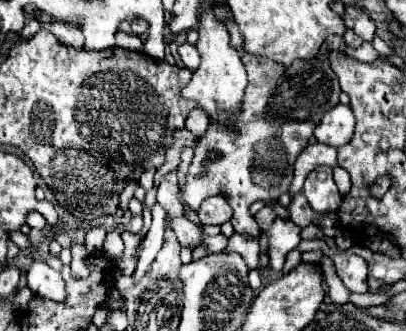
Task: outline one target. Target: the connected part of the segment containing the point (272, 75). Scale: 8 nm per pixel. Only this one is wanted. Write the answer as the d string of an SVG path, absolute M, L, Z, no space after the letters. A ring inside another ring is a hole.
M325 49L313 61L295 61L289 69L249 53L241 53L241 61L249 77L245 101L241 105L241 137L233 141L229 133L221 133L221 129L209 125L207 133L195 147L183 189L183 201L191 209L199 209L201 199L219 193L227 195L233 209L230 219L233 229L237 233L259 237L261 229L255 217L249 215L249 205L259 199L279 199L279 195L289 191L295 159L307 147L307 141L321 117L339 105L341 85L329 65ZM209 151L217 151L219 157L205 163Z

